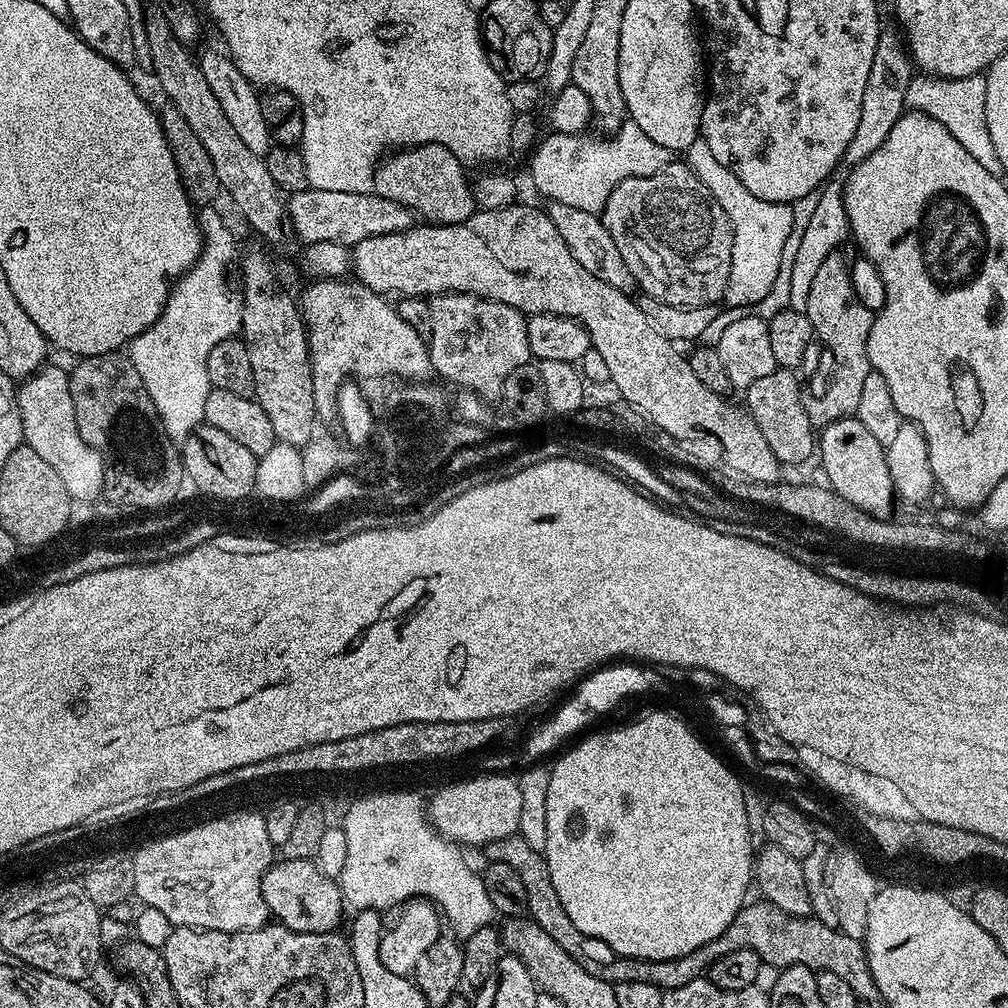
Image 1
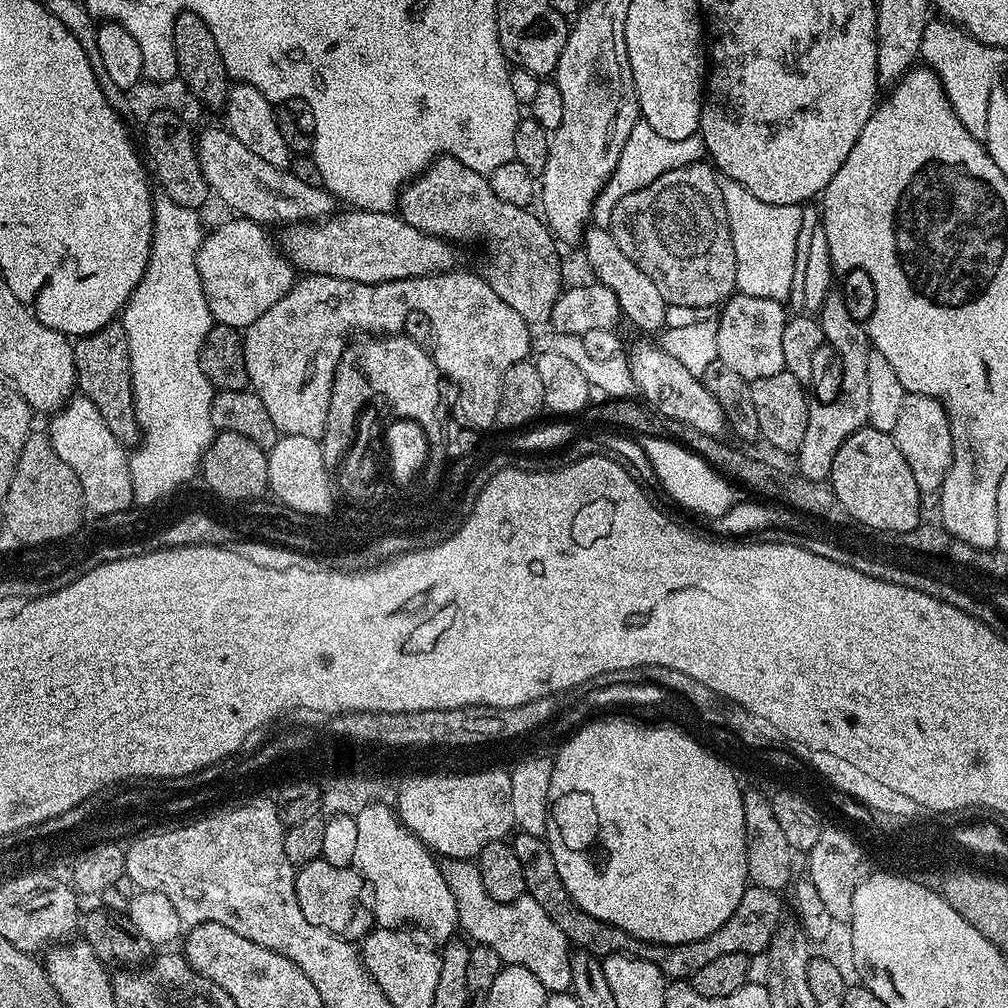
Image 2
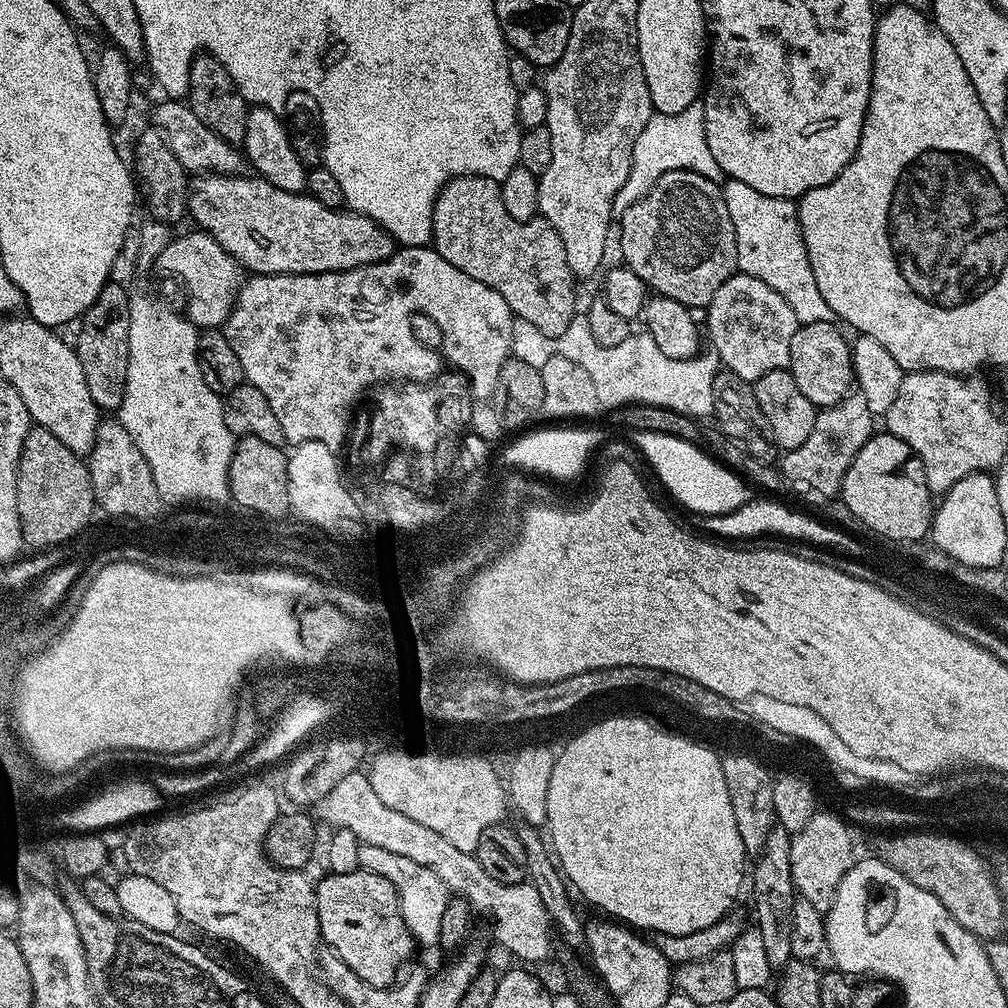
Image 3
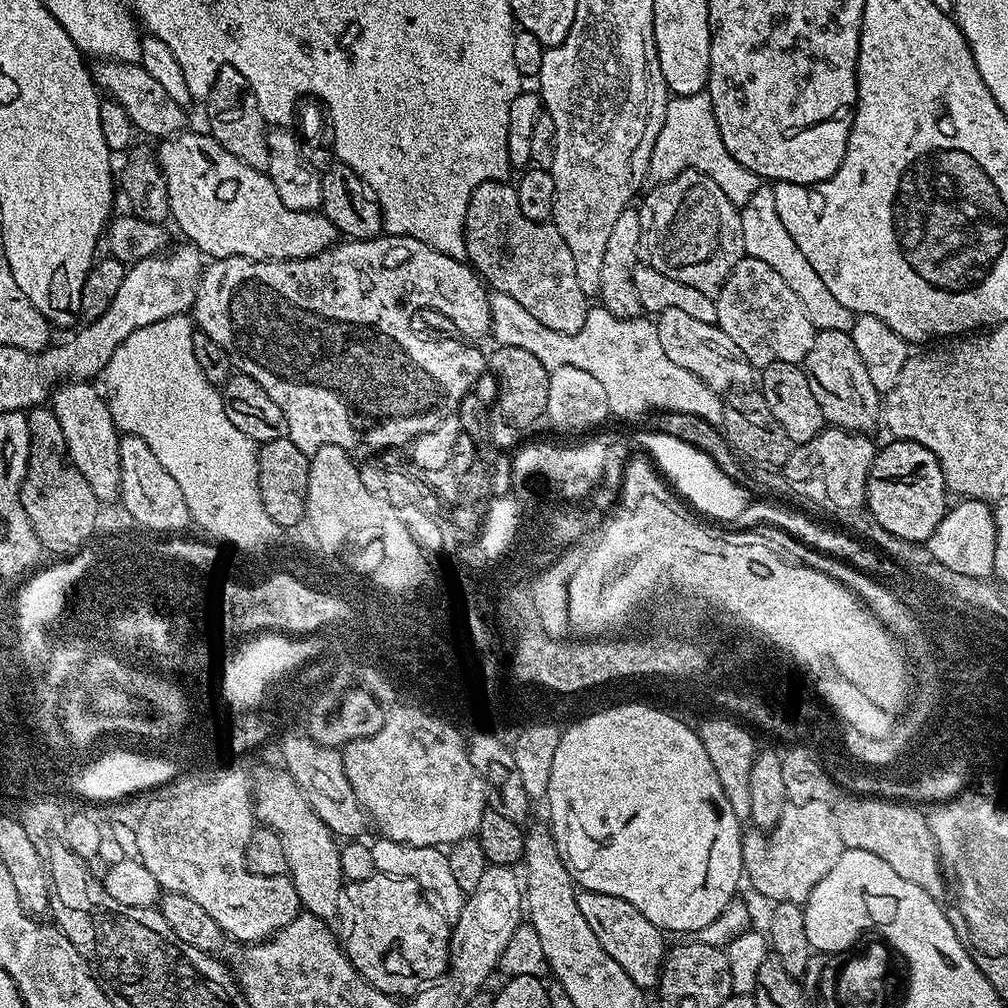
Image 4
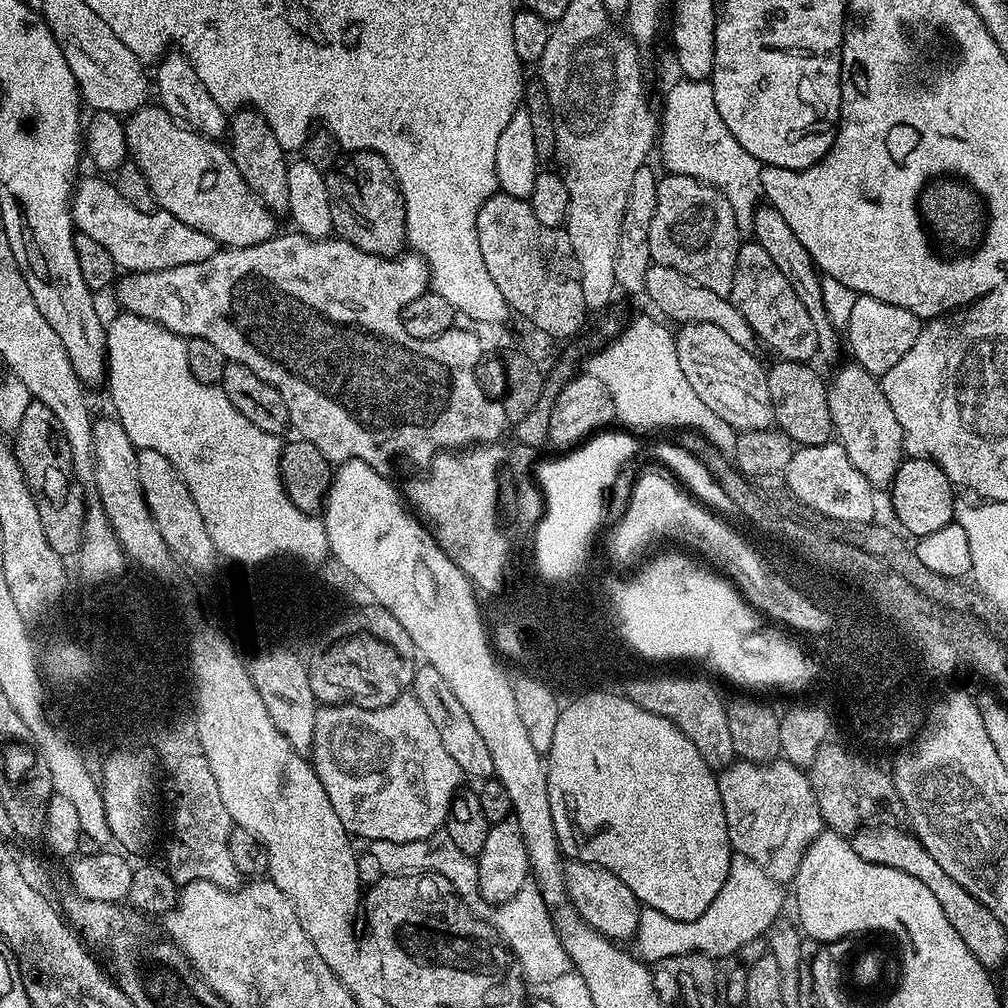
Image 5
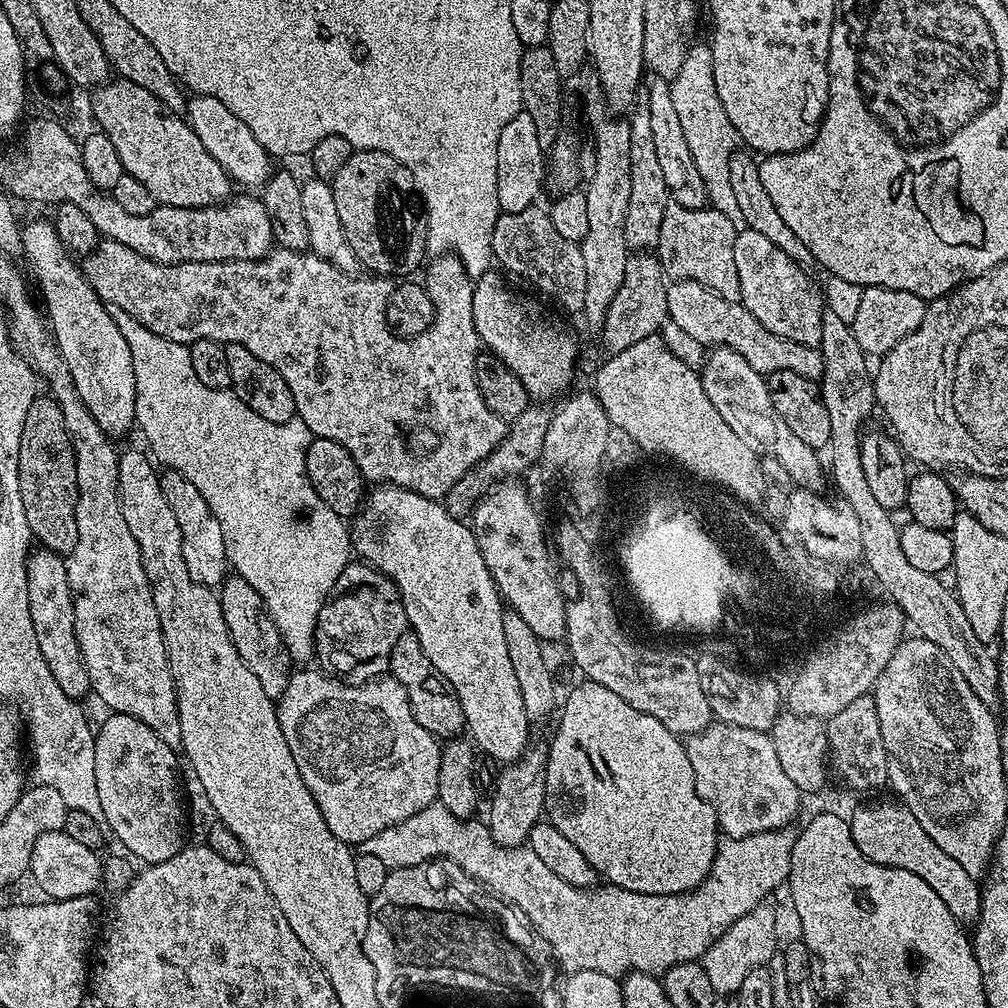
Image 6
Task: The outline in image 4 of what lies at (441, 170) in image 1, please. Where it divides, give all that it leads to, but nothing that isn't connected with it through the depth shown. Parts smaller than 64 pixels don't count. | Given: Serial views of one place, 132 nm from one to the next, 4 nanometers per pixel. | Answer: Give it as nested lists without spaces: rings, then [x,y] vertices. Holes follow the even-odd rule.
[[[491,180],[474,190],[464,215],[464,254],[489,289],[514,298],[546,330],[567,336],[582,330],[590,297],[582,294],[582,286],[578,286],[570,246],[566,246],[555,224],[531,220],[522,214],[511,183]]]

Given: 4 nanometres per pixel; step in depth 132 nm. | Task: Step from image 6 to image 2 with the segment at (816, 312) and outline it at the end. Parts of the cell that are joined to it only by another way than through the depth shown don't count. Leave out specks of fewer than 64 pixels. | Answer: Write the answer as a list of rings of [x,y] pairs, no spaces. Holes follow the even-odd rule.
[[[733,294],[724,301],[716,320],[718,326],[718,354],[721,360],[734,374],[749,382],[758,378],[770,378],[770,374],[784,371],[782,358],[782,330],[786,313],[785,305],[770,298],[752,298]]]

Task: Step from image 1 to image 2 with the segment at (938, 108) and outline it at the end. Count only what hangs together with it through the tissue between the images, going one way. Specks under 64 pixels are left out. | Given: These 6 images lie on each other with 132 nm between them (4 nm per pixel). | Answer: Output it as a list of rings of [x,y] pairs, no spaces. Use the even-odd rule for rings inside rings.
[[[940,18],[929,19],[926,30],[922,34],[919,59],[939,76],[950,106],[958,114],[958,122],[962,122],[962,126],[966,126],[968,133],[981,142],[986,138],[986,114],[990,110],[990,94],[992,89],[997,87],[999,80],[996,79],[1004,68],[1004,56],[1006,56],[1005,49],[983,44],[963,28]]]

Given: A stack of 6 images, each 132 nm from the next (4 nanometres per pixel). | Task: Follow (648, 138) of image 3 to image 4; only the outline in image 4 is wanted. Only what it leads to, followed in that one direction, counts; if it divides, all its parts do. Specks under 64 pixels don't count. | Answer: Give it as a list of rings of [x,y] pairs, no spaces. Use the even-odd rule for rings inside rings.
[[[707,91],[689,96],[672,96],[669,99],[666,118],[650,158],[648,180],[658,185],[683,172],[701,172],[714,178],[722,194],[726,194],[726,198],[730,198],[730,202],[737,206],[750,202],[750,198],[754,198],[754,190],[762,187],[760,176],[754,174],[754,170],[746,170],[746,166],[742,166],[742,162],[738,162],[738,158],[726,150],[722,134],[718,134],[718,122],[714,118]]]

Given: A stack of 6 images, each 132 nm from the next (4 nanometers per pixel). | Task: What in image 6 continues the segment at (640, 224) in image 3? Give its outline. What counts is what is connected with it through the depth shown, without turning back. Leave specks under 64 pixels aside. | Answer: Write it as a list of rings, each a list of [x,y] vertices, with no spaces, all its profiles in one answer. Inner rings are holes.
[[[669,202],[666,206],[666,214],[662,214],[662,230],[655,247],[665,277],[672,280],[693,280],[722,298],[739,301],[738,269],[734,266],[734,238],[737,231],[738,229],[730,223],[730,218],[726,218],[726,214],[722,214],[717,208],[711,206],[687,208]]]

